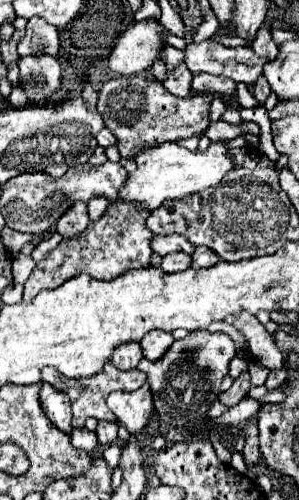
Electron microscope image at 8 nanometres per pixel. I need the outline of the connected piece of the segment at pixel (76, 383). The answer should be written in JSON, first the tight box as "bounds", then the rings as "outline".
{"bounds":[41,362,147,428],"outline":[[[111,362],[105,364],[101,374],[95,374],[91,378],[63,378],[63,374],[59,374],[55,368],[45,368],[41,372],[41,378],[43,378],[43,382],[53,384],[59,392],[65,392],[69,396],[71,406],[73,406],[73,422],[71,422],[73,428],[81,428],[89,416],[93,416],[97,420],[105,420],[105,422],[115,422],[115,416],[111,414],[111,410],[105,404],[107,394],[111,394],[113,390],[137,390],[147,380],[147,378],[143,378],[143,374],[137,368],[123,372],[123,370],[115,368]]]}

